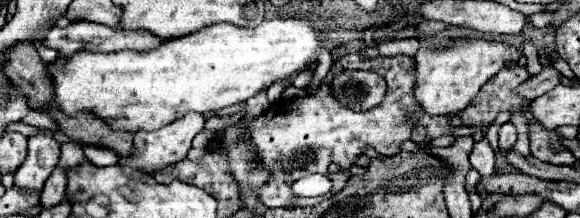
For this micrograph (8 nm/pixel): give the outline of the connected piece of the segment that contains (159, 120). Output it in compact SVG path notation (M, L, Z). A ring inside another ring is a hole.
M272 18L264 20L256 28L222 22L200 28L188 36L174 38L170 44L162 44L162 48L156 48L154 52L78 52L66 58L64 70L52 66L50 74L56 76L56 102L66 114L90 110L118 130L156 130L176 118L182 118L186 112L206 114L220 110L236 102L246 102L278 80L292 80L296 74L308 70L310 62L316 60L314 56L324 48L322 34L324 32L312 28L312 24L304 18Z

